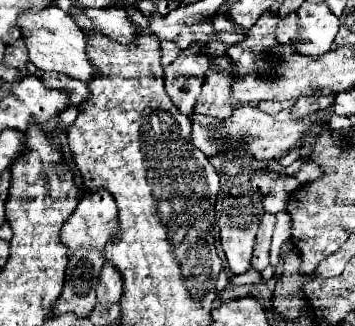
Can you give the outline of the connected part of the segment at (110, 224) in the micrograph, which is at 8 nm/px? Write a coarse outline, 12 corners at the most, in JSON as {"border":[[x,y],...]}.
{"border":[[107,190],[87,192],[67,218],[69,248],[97,248],[117,234]]}

